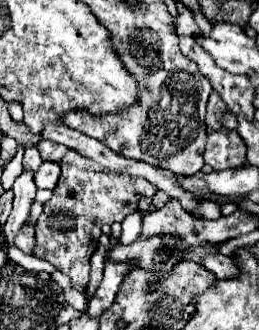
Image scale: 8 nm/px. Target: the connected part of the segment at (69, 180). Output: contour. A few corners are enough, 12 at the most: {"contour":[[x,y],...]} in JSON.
{"contour":[[69,149],[33,255],[85,291],[101,225],[157,187]]}

